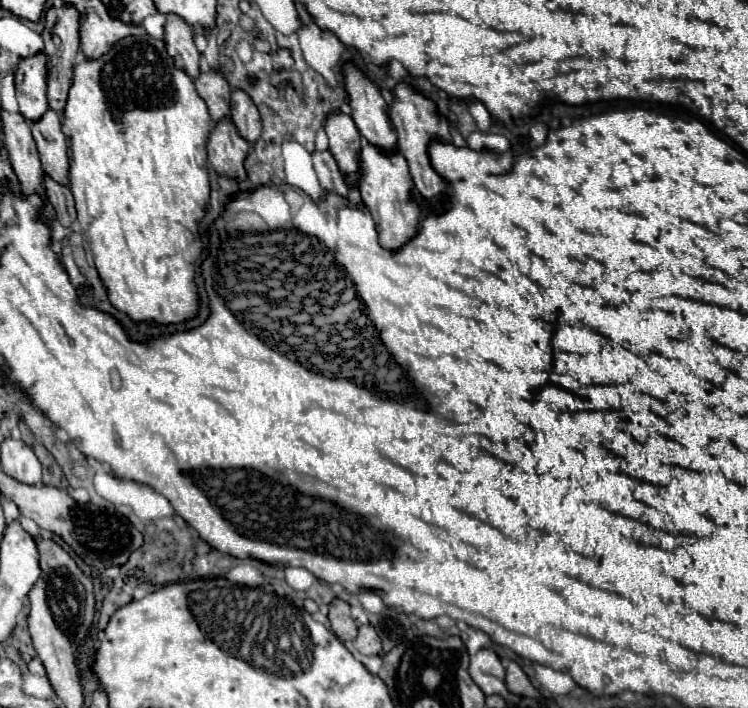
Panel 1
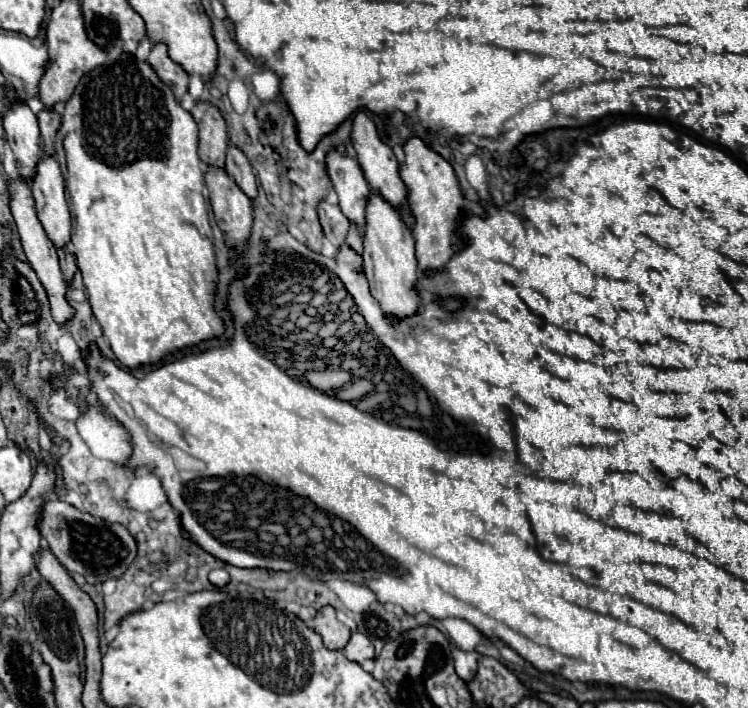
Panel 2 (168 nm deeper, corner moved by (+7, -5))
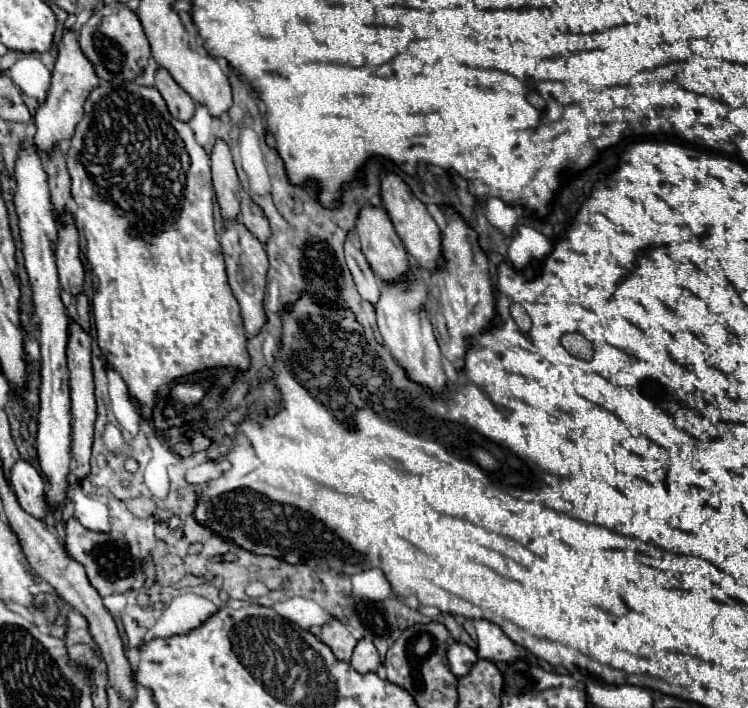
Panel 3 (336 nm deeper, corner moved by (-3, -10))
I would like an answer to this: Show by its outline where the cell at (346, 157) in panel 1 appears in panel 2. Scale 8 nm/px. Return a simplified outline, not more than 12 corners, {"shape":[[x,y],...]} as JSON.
{"shape":[[334,150],[328,176],[340,210],[364,236],[370,186],[358,162]]}

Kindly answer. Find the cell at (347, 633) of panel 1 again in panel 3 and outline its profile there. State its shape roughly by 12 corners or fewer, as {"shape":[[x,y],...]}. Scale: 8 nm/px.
{"shape":[[338,619],[322,625],[320,641],[342,661],[350,661],[356,643]]}

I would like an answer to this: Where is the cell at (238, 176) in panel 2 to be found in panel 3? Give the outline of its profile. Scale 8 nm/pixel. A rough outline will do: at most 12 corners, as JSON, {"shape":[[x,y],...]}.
{"shape":[[252,197],[242,199],[244,225],[266,243],[270,223]]}

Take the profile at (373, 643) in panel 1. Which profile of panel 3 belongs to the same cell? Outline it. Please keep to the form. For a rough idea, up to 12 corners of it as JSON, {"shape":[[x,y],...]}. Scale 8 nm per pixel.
{"shape":[[358,641],[352,667],[374,673],[380,665],[372,641]]}

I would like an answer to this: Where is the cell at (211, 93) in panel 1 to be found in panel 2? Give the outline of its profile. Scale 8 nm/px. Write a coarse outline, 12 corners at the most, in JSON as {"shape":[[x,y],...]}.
{"shape":[[198,102],[202,164],[224,168],[228,132],[220,110]]}

